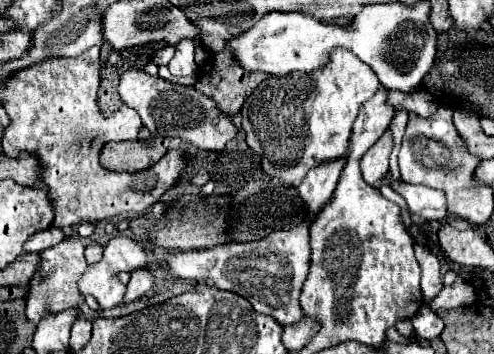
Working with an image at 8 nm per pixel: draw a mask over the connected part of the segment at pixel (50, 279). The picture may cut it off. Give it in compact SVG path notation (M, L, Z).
M63 239L59 245L49 247L41 253L41 265L39 271L35 273L35 277L31 279L31 291L27 297L27 319L31 323L39 323L43 317L47 315L55 315L61 311L69 311L69 309L77 309L79 315L85 315L87 319L99 318L98 311L91 311L77 287L81 275L87 269L87 261L83 257L83 243L79 239Z

